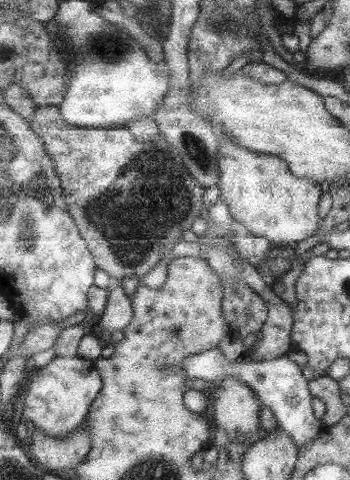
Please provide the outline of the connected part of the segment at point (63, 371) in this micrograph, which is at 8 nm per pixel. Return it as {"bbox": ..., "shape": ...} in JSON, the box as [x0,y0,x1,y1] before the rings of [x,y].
{"bbox":[23,323,102,439],"shape":[[[81,323],[66,327],[58,335],[54,350],[56,356],[45,367],[35,369],[29,376],[30,385],[25,394],[23,417],[28,425],[45,432],[46,436],[66,439],[87,418],[91,404],[102,390],[102,381],[96,370],[96,359],[86,360],[79,355],[78,343],[84,336]]]}

